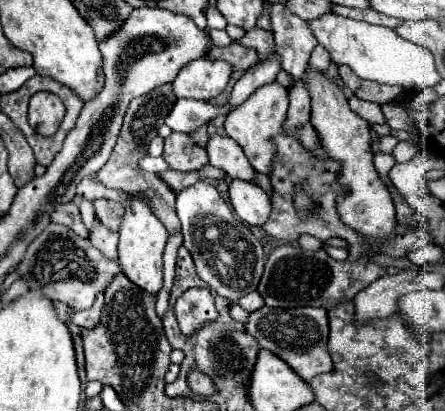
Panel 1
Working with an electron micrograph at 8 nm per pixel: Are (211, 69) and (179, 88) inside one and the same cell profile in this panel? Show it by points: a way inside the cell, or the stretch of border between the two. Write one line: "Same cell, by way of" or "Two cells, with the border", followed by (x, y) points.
Same cell, by way of (193, 74)

